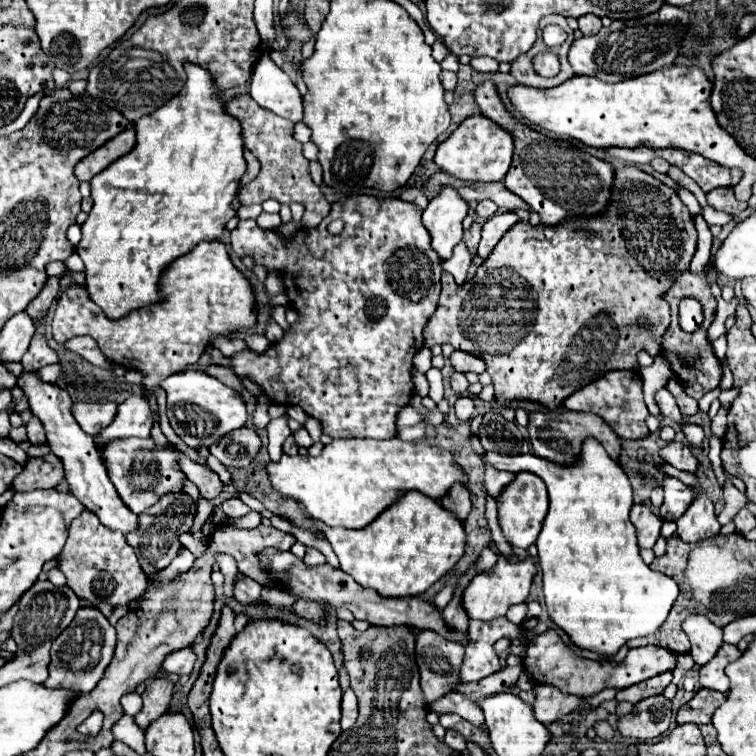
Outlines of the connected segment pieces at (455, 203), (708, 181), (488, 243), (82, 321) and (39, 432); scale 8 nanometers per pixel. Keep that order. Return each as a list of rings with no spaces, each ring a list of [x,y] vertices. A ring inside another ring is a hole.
[[[443,187],[423,211],[423,225],[431,235],[431,247],[441,261],[449,259],[453,247],[463,237],[461,221],[467,215],[467,203],[451,187]]]
[[[687,151],[687,175],[707,193],[717,187],[735,187],[743,177],[741,169],[723,167],[711,159],[701,157],[699,153]]]
[[[499,213],[499,215],[493,215],[491,219],[485,221],[483,225],[483,237],[479,241],[479,247],[477,247],[477,255],[481,259],[489,257],[489,253],[495,249],[495,245],[501,241],[503,233],[507,233],[507,229],[511,225],[515,225],[519,221],[517,215],[513,213]]]
[[[201,241],[193,251],[177,257],[161,273],[159,293],[163,297],[159,303],[133,309],[129,315],[119,319],[109,319],[103,309],[91,301],[85,285],[71,283],[61,293],[55,307],[53,337],[63,343],[77,335],[89,335],[97,341],[101,353],[109,361],[139,371],[155,417],[149,437],[157,443],[157,447],[165,449],[167,437],[159,427],[159,403],[155,389],[159,389],[161,381],[169,375],[195,363],[213,335],[229,335],[229,331],[251,327],[255,323],[255,299],[249,281],[235,269],[221,241]]]
[[[31,417],[27,423],[27,437],[31,443],[45,443],[45,429],[37,417]]]

